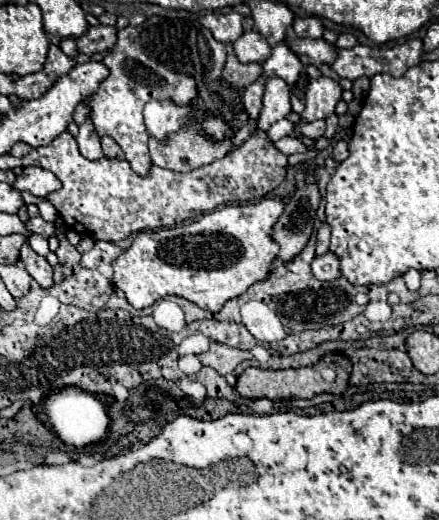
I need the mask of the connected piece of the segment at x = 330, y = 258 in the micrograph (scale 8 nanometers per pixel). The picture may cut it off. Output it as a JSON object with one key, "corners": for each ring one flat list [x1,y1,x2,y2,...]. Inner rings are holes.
{"corners":[[326,253,324,257,318,257,312,261,312,275,318,281,334,281,340,277,338,269,338,257,334,253]]}

